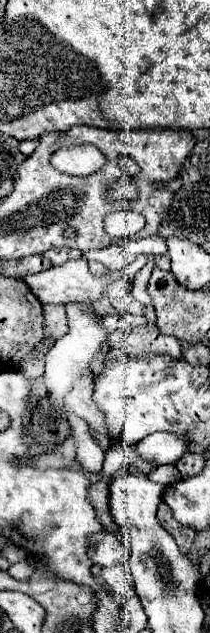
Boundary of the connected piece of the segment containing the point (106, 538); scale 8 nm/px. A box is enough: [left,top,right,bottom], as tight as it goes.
[87,533,130,567]

